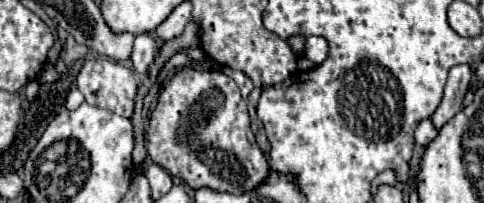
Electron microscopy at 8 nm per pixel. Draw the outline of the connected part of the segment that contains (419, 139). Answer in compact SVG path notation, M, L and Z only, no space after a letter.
M431 118L421 120L421 122L419 122L419 126L417 126L417 130L415 130L415 142L425 146L425 144L429 144L435 136L437 136L437 128L433 126Z

